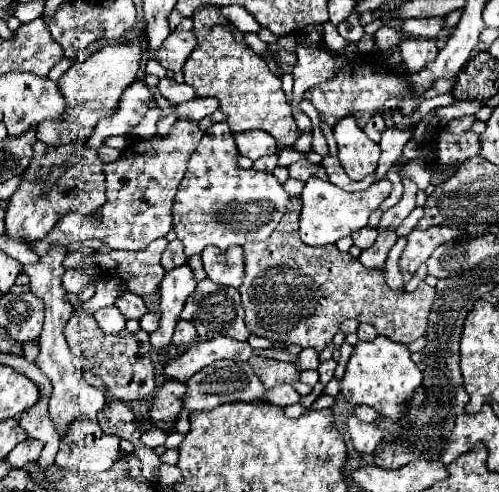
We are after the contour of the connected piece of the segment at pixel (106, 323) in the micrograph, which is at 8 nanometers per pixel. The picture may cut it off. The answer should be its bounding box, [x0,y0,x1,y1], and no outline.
[95,305,127,333]

